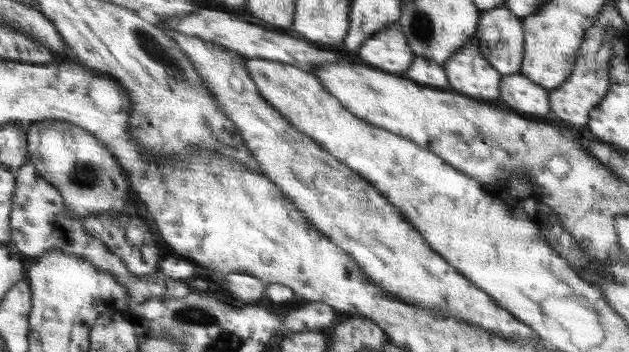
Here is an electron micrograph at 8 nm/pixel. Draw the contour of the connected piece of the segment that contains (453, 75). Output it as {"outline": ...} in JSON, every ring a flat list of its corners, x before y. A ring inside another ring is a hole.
{"outline":[[473,36,469,44,459,48,445,62,444,69,455,91,476,100,495,99,499,97,499,83,502,83,503,75,483,57,477,43,479,38]]}

